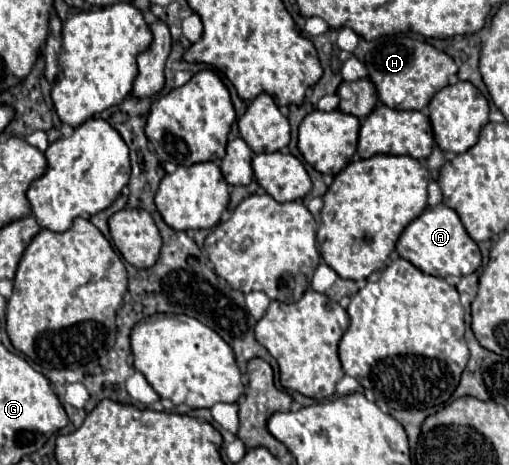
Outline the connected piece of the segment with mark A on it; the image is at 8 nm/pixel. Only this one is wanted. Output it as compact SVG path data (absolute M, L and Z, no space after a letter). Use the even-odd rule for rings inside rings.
M447 205L427 207L415 221L411 221L397 241L397 253L411 261L427 275L447 277L447 275L469 275L481 265L481 251L477 243L467 235L461 219Z

